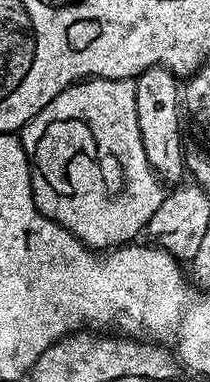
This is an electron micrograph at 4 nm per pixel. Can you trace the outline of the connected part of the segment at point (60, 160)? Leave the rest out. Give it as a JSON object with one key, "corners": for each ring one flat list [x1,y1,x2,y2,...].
{"corners":[[98,77,73,83,44,109,43,116,48,117,44,133,25,132,22,137,24,154,32,171,32,199,37,209,97,251,135,242,139,238,136,236,147,230,149,219,166,196,165,186,153,173,146,151,142,151,138,111,134,107,135,94,136,82,132,79,111,81]]}

